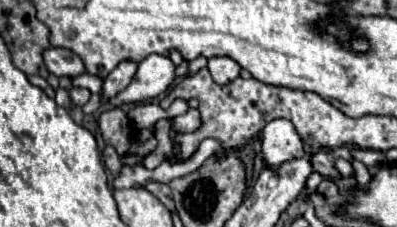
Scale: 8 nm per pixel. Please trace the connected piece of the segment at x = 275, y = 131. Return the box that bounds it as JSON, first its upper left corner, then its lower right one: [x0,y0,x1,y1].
[262,120,304,170]

